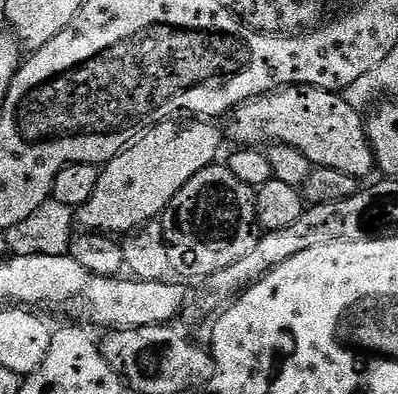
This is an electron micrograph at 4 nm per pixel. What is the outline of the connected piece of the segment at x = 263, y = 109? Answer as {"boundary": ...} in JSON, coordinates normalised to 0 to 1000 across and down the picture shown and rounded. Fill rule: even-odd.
{"boundary":[[[721,218],[711,226],[693,228],[683,239],[671,239],[653,249],[633,249],[628,256],[613,261],[598,272],[595,279],[585,282],[583,297],[575,302],[578,310],[578,340],[598,358],[598,365],[616,365],[628,376],[658,376],[671,365],[698,363],[711,371],[731,371],[751,381],[764,396],[774,396],[774,406],[791,424],[819,424],[824,429],[844,429],[849,437],[872,439],[874,447],[884,447],[902,457],[917,457],[930,439],[942,439],[945,414],[940,409],[940,381],[930,371],[930,348],[920,340],[920,310],[915,299],[907,299],[902,272],[884,266],[884,261],[869,256],[867,246],[857,236],[837,228],[807,228],[791,218]]]}

